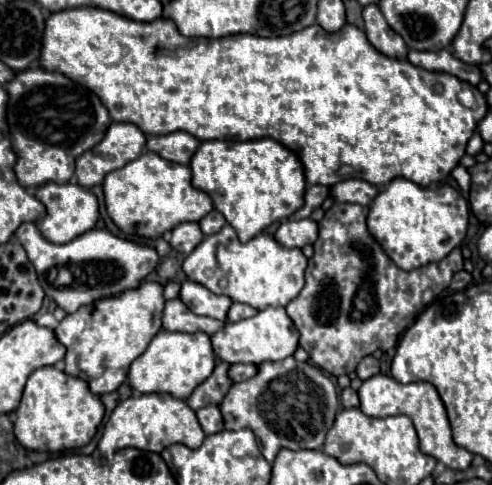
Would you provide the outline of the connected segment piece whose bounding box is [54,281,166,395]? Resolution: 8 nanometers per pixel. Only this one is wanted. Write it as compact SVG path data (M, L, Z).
M144 281L138 289L126 291L120 297L100 299L88 307L80 307L76 313L66 315L56 331L58 341L66 351L66 373L88 381L90 391L96 395L116 391L128 375L130 363L140 357L156 333L162 329L164 313L164 287L154 281Z

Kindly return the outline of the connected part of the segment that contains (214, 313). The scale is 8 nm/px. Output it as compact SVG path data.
M194 281L182 283L180 299L188 305L188 309L192 313L208 315L208 317L220 319L220 321L226 321L228 309L232 305L232 299L228 299L226 295L214 295L204 285L194 283Z

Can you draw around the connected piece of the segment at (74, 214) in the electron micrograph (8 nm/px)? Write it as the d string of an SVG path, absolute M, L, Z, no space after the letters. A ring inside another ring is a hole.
M46 183L36 189L36 197L46 205L48 211L46 217L38 221L40 233L52 243L68 243L78 235L82 235L84 231L94 229L96 221L100 219L100 205L96 195L90 189L80 187L78 183L64 183L64 185Z

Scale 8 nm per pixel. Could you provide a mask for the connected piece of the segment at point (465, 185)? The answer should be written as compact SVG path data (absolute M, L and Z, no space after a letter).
M460 164L457 165L451 176L455 179L461 191L470 190L470 174L465 167Z

